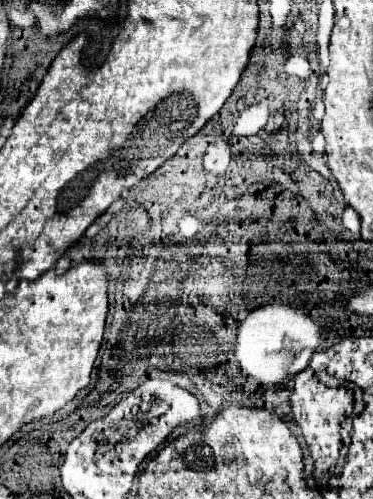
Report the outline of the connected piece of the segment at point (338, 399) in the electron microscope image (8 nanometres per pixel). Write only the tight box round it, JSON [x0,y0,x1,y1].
[290,367,354,479]

